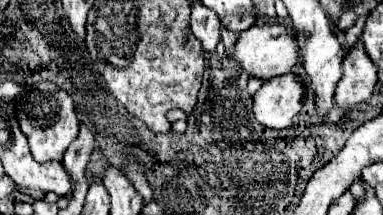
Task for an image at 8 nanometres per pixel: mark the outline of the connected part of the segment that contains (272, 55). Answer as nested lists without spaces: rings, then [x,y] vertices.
[[[255,24],[253,28],[239,34],[237,44],[233,46],[233,56],[251,76],[261,78],[261,80],[289,74],[299,58],[297,32],[281,24],[261,24],[261,26]]]

